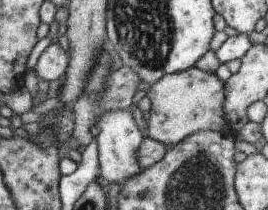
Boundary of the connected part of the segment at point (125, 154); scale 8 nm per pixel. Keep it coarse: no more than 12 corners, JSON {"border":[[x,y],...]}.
{"border":[[130,109],[95,122],[97,165],[120,188],[140,171]]}

